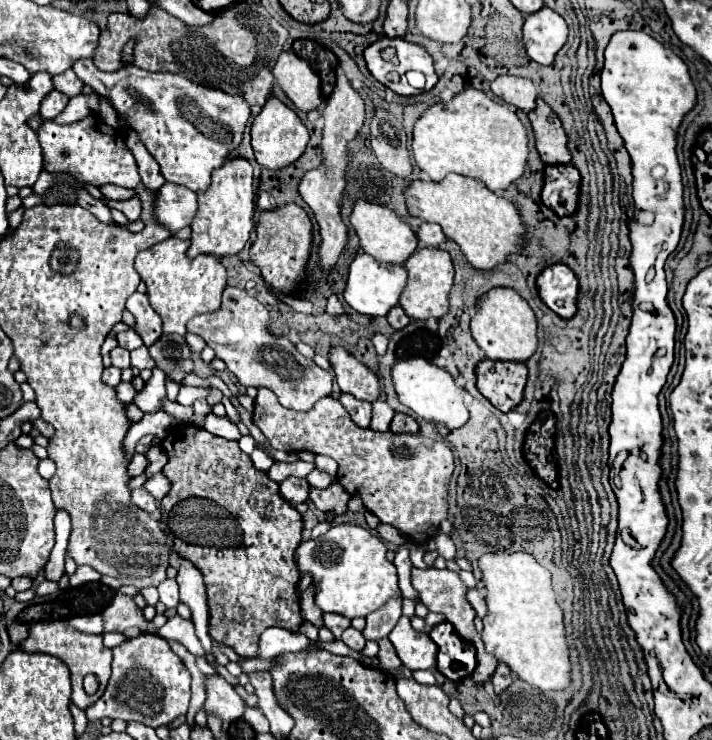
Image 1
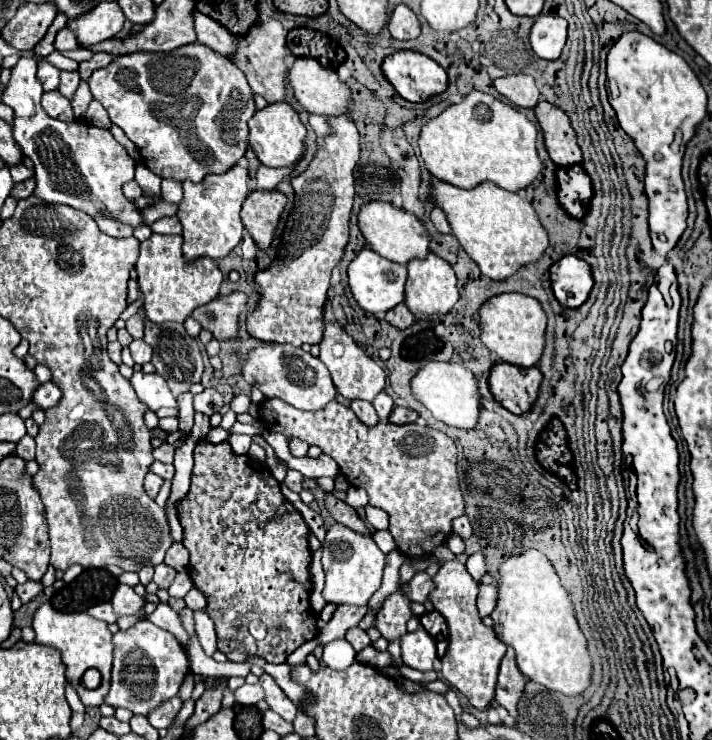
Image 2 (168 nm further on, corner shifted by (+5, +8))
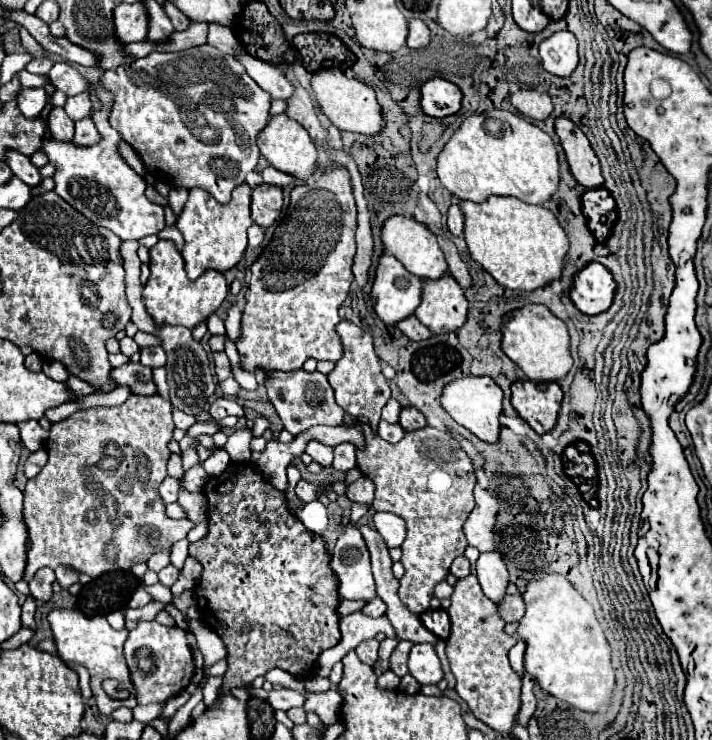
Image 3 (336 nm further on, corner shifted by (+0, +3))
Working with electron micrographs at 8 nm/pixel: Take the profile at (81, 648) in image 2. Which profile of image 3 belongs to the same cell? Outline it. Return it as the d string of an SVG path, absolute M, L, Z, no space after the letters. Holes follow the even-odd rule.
M54 609L54 611L48 613L48 623L50 623L52 635L54 635L58 657L62 657L62 661L66 661L66 663L76 661L76 663L84 665L90 671L90 687L92 687L92 695L96 699L96 705L98 705L100 713L110 715L118 707L130 707L130 709L136 707L134 697L128 697L128 699L112 699L100 687L100 683L104 679L116 679L116 681L124 683L126 689L130 685L130 675L128 675L128 667L126 667L124 653L122 653L122 645L124 645L124 641L128 637L128 631L126 629L116 631L116 629L112 629L108 625L106 617L102 617L102 615L86 617L78 609Z

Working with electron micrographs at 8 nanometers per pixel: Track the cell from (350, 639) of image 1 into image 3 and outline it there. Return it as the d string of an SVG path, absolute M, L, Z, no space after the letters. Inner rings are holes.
M376 639L362 641L362 643L356 647L356 655L358 655L366 665L374 665L376 659L378 659L378 641L376 641Z

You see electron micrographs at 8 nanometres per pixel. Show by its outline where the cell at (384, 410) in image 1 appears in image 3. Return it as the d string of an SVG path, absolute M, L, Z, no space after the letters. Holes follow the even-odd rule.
M390 399L386 405L384 405L384 409L382 409L382 419L386 419L386 421L390 421L390 423L396 423L398 421L398 415L400 415L400 403L396 401L396 399Z

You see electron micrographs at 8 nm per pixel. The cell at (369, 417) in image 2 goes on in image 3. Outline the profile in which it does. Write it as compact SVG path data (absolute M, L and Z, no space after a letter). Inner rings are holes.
M380 419L380 423L378 423L378 435L380 435L382 439L386 439L388 443L394 443L394 441L400 441L400 439L402 439L404 429L402 429L400 425L392 425L392 423Z

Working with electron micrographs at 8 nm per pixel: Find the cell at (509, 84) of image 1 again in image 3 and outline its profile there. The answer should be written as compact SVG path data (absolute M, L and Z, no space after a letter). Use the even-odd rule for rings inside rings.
M512 89L510 103L526 117L532 117L536 121L546 119L552 113L550 95L536 91L536 89Z

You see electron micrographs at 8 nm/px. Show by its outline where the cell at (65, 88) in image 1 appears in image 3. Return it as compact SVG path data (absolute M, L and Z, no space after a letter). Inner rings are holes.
M80 93L80 95L68 97L66 105L64 105L64 111L74 121L78 121L82 117L88 117L90 115L90 97L88 97L88 93Z

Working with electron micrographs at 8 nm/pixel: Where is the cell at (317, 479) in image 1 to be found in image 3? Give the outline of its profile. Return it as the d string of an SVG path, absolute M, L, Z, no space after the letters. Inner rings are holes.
M340 443L334 447L334 461L332 469L334 471L348 471L356 467L356 457L354 457L354 445L352 443Z

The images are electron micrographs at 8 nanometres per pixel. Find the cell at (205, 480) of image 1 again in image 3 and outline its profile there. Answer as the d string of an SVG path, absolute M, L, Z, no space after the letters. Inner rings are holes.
M230 463L214 485L216 493L210 493L208 533L196 543L190 543L190 557L194 557L204 569L196 587L196 601L200 619L212 627L228 649L228 671L218 697L230 693L234 687L248 687L258 675L266 675L270 669L280 667L296 677L304 671L312 673L318 655L324 649L334 647L340 641L338 629L338 585L330 573L330 555L324 547L324 539L308 531L302 521L288 509L286 495L252 469L244 471L242 463Z

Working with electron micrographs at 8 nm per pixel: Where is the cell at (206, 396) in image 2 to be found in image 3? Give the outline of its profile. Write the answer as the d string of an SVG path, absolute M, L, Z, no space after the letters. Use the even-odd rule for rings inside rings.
M216 399L210 409L208 409L210 417L212 419L224 419L228 415L236 415L236 417L242 417L244 415L244 409L242 405L238 405L234 399Z

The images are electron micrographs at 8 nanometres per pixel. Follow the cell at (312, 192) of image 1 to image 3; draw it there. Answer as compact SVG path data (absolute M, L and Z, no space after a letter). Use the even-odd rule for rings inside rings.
M332 167L318 181L314 181L314 185L298 185L292 189L286 217L282 217L276 227L270 245L250 267L252 279L242 311L242 335L236 341L242 367L246 371L254 371L256 367L262 367L264 371L294 371L300 369L308 357L318 361L338 361L338 357L342 357L342 343L334 333L334 325L340 323L338 307L346 299L352 283L352 259L356 253L354 233L356 201L352 195L350 173L344 167Z

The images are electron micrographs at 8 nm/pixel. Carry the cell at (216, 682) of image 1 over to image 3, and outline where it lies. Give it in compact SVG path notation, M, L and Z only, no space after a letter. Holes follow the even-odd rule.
M272 689L266 697L266 703L272 709L290 709L290 707L302 707L304 703L304 695L298 691L290 691L290 689Z

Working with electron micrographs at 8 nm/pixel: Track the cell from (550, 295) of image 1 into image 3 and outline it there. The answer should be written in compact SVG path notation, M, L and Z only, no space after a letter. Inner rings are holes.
M592 261L574 275L570 299L582 313L598 315L610 307L614 289L616 283L612 279L612 273L604 265Z

